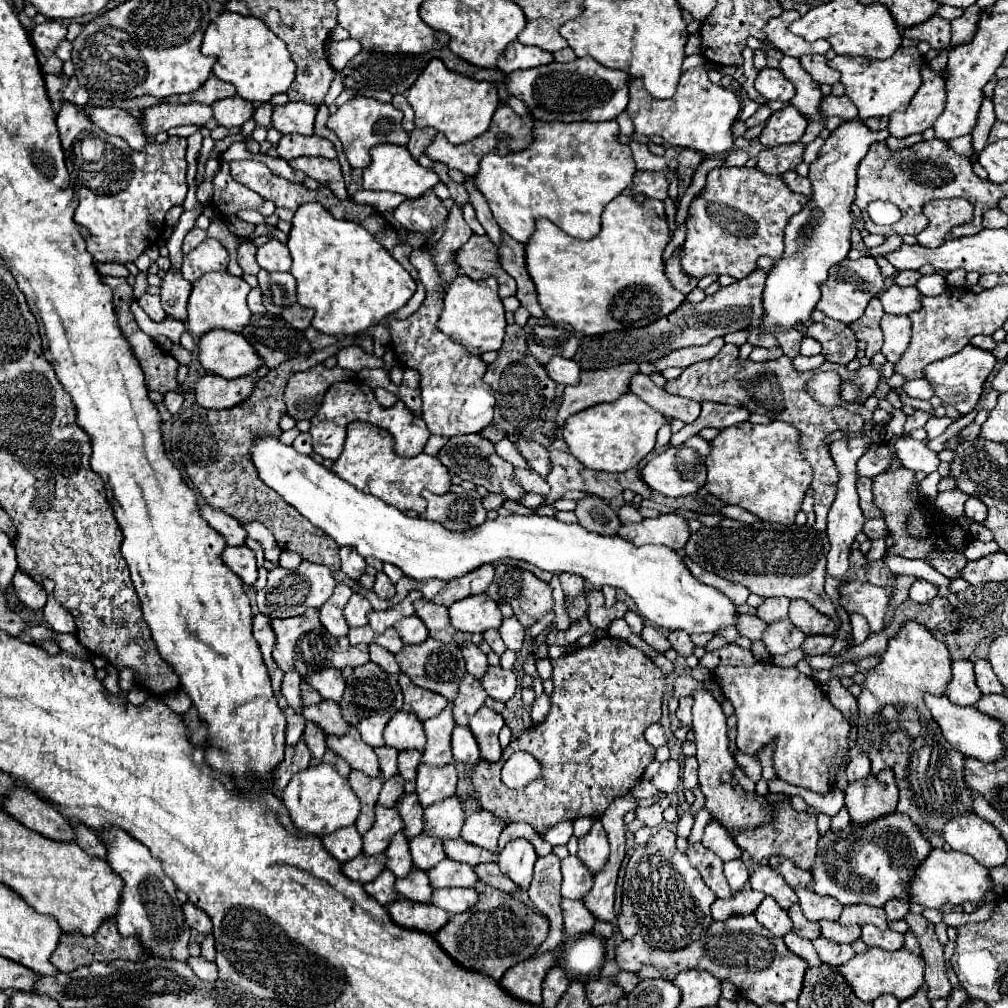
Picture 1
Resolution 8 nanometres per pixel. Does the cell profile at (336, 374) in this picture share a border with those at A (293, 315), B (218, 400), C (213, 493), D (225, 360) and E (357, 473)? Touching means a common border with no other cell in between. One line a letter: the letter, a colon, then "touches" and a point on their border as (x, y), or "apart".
A: apart
B: apart
C: touches (291, 376)
D: apart
E: apart

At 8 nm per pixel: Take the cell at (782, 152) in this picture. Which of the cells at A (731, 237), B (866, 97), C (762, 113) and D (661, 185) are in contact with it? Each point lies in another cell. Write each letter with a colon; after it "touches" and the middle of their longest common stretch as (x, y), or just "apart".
A: touches (766, 173)
B: apart
C: apart
D: apart

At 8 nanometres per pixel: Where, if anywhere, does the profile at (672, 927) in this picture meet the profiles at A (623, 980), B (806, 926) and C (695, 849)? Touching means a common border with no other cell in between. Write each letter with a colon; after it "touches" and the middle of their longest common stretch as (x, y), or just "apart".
A: apart
B: apart
C: touches (700, 875)

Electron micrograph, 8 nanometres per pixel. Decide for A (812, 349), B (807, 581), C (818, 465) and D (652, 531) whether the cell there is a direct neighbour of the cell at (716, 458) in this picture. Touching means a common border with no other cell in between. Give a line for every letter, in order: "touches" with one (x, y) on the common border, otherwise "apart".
A: apart
B: touches (777, 522)
C: touches (800, 445)
D: apart

